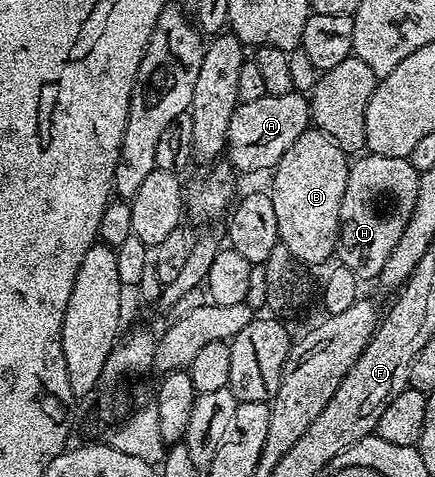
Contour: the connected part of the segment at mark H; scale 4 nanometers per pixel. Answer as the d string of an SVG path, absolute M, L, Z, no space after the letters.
M371 153L360 161L352 160L347 171L345 195L341 195L339 238L335 244L338 264L349 267L360 282L378 278L385 259L393 253L413 203L417 203L419 173L405 157Z

